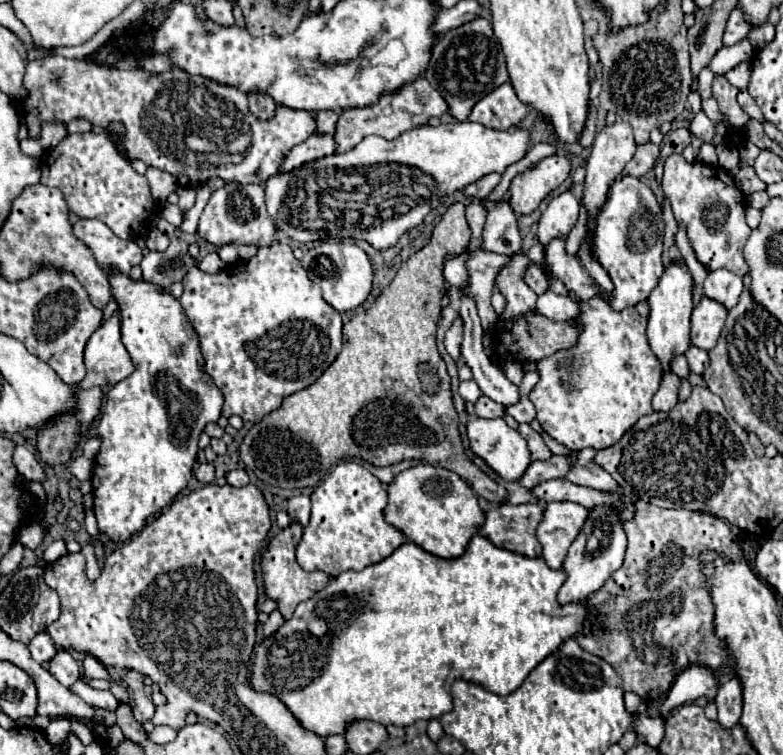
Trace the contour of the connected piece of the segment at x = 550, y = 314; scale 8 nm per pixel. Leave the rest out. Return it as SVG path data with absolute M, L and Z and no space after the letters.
M546 290L538 296L536 312L544 314L550 320L572 320L580 316L580 302L574 296L558 296L552 290Z

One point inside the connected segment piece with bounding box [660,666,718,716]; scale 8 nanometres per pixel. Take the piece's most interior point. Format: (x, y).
(695, 682)

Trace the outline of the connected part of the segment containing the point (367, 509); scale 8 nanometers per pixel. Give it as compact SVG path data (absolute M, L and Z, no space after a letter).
M340 462L338 466L334 466L328 478L312 492L310 498L312 498L312 516L296 548L298 564L308 572L324 570L330 576L338 576L346 570L362 570L370 564L376 564L388 558L400 544L406 542L406 536L400 530L384 522L382 512L386 508L386 490L382 482L356 462Z

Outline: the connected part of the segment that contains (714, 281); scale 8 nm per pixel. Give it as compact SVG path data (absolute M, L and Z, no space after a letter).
M726 268L710 272L704 282L704 296L724 304L728 310L738 304L742 290L744 290L742 278Z

